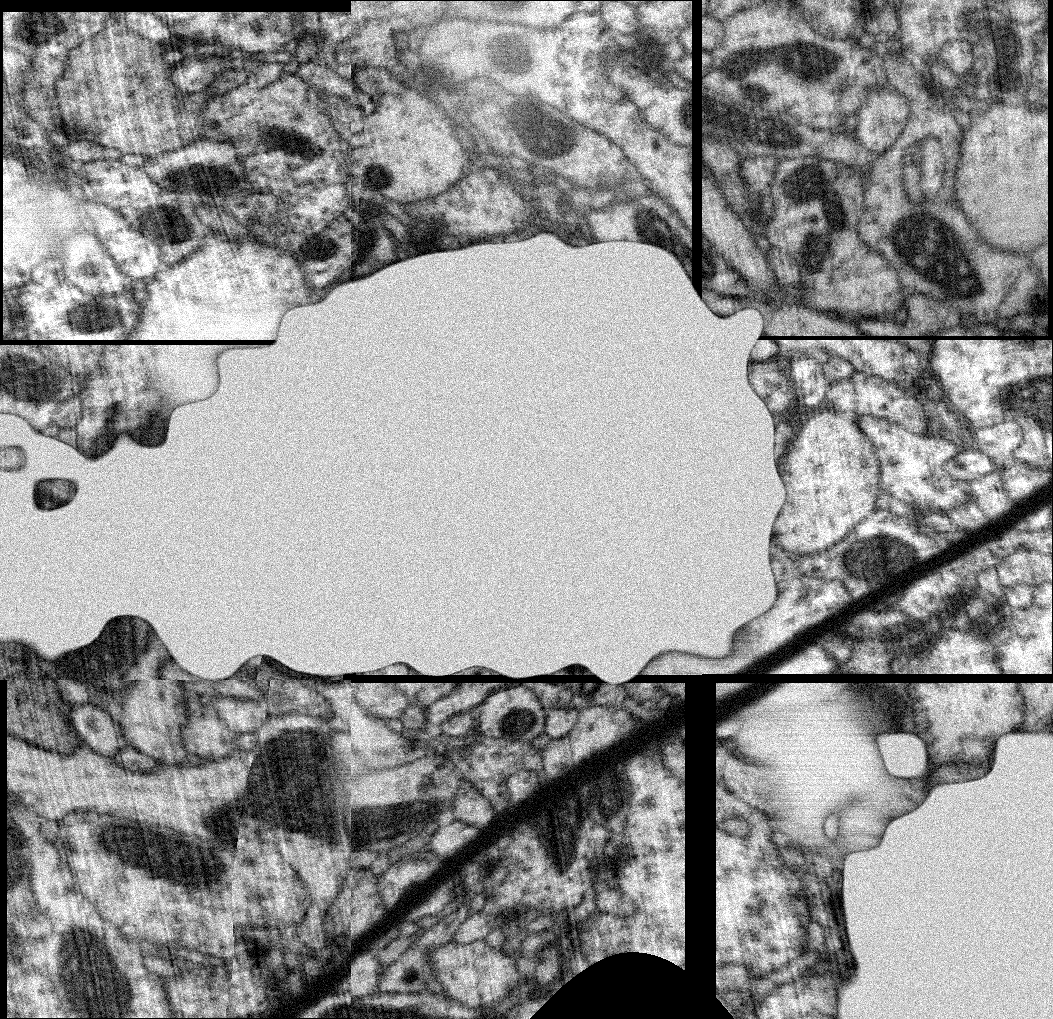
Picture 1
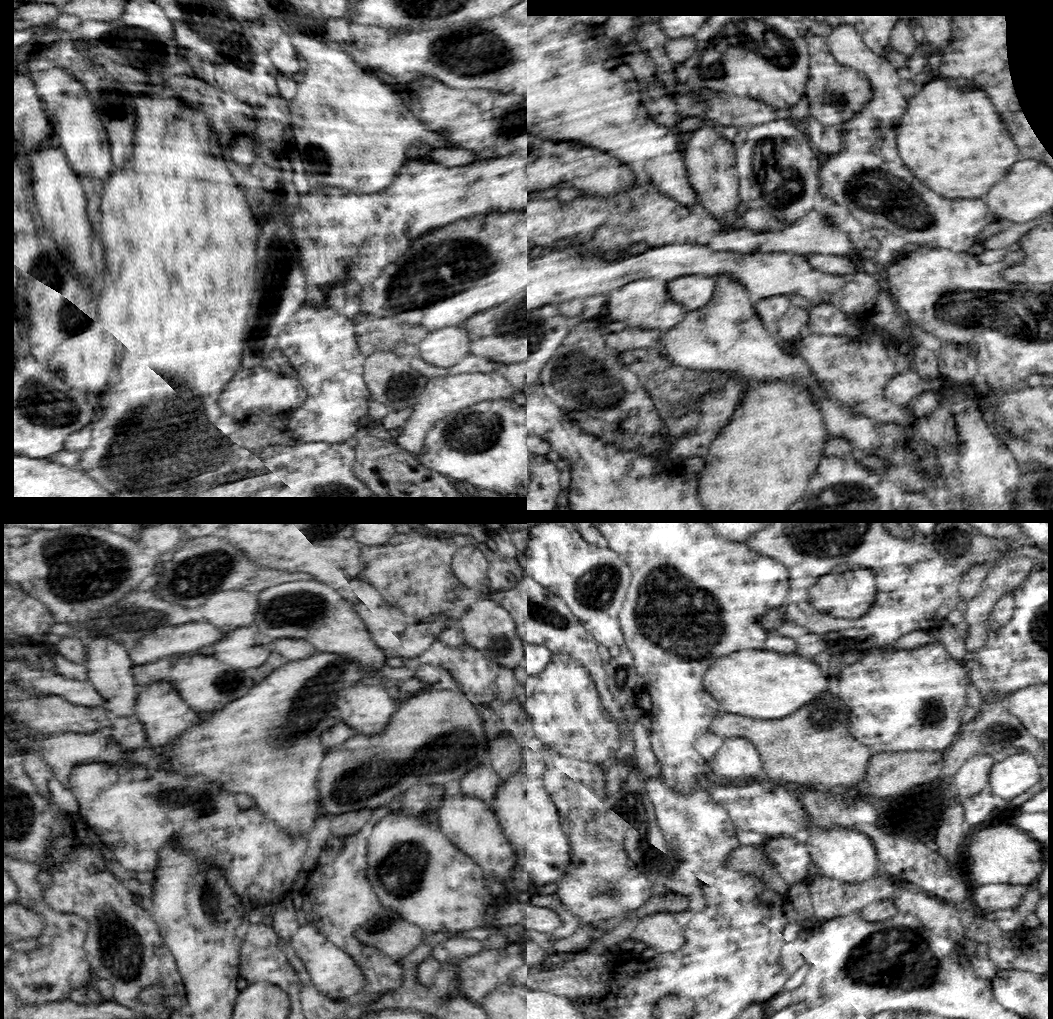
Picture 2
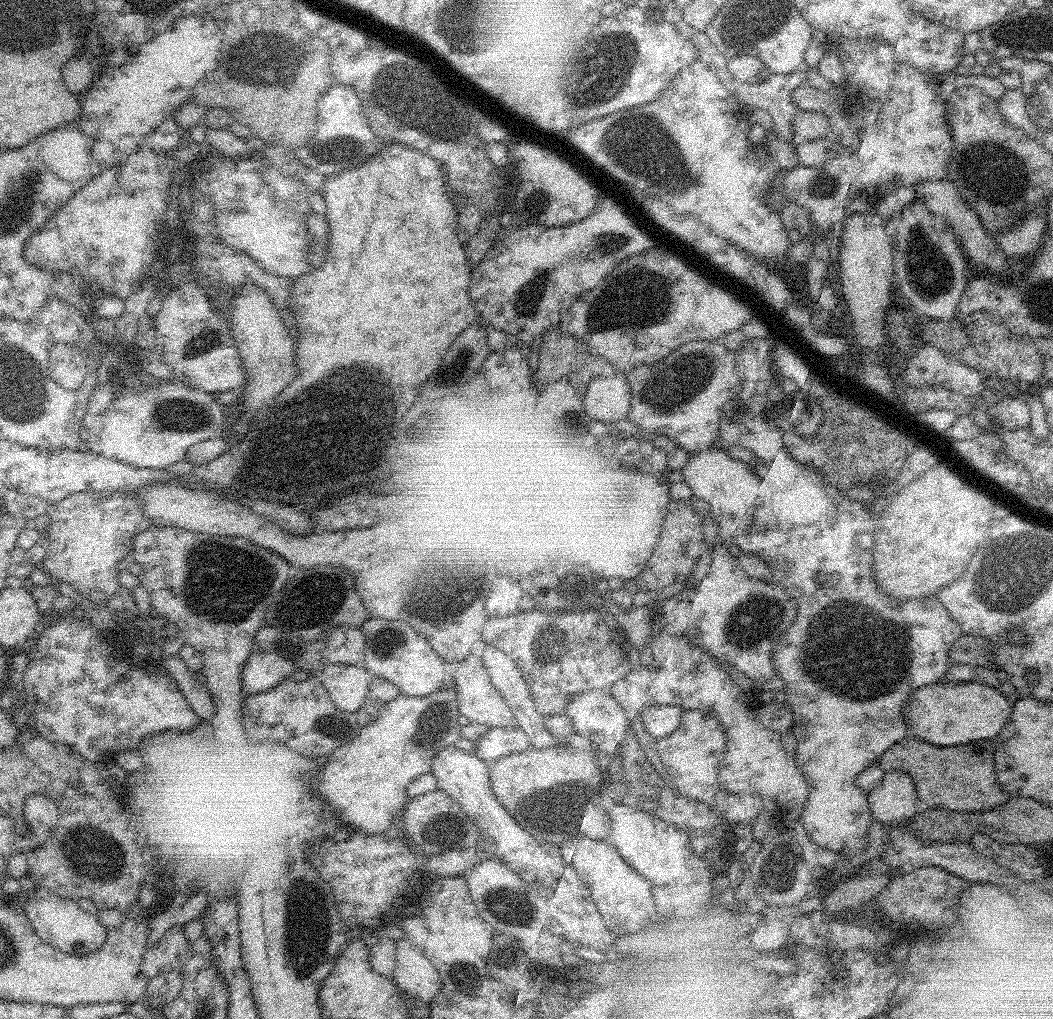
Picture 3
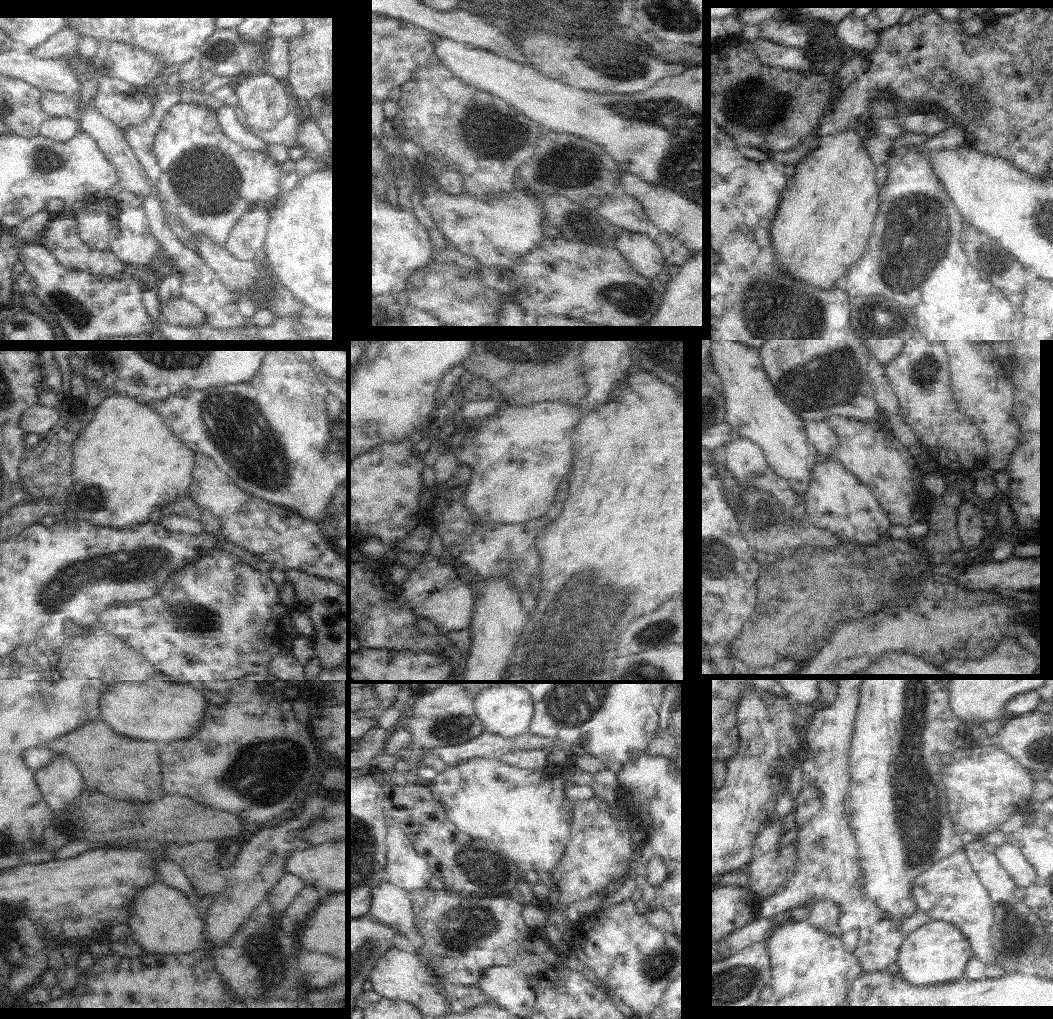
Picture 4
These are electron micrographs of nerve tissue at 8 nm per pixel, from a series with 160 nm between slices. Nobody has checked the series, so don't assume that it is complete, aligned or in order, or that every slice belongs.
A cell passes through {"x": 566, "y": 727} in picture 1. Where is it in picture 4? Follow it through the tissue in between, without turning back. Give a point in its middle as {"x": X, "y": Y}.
{"x": 885, "y": 344}

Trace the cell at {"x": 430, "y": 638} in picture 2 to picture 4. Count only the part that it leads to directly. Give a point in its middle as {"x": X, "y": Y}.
{"x": 398, "y": 1017}

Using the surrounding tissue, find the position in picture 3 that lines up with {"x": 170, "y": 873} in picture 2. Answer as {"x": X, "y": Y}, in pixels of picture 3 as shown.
{"x": 265, "y": 906}

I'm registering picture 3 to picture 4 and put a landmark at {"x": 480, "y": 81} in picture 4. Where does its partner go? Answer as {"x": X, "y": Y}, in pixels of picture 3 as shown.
{"x": 229, "y": 542}

